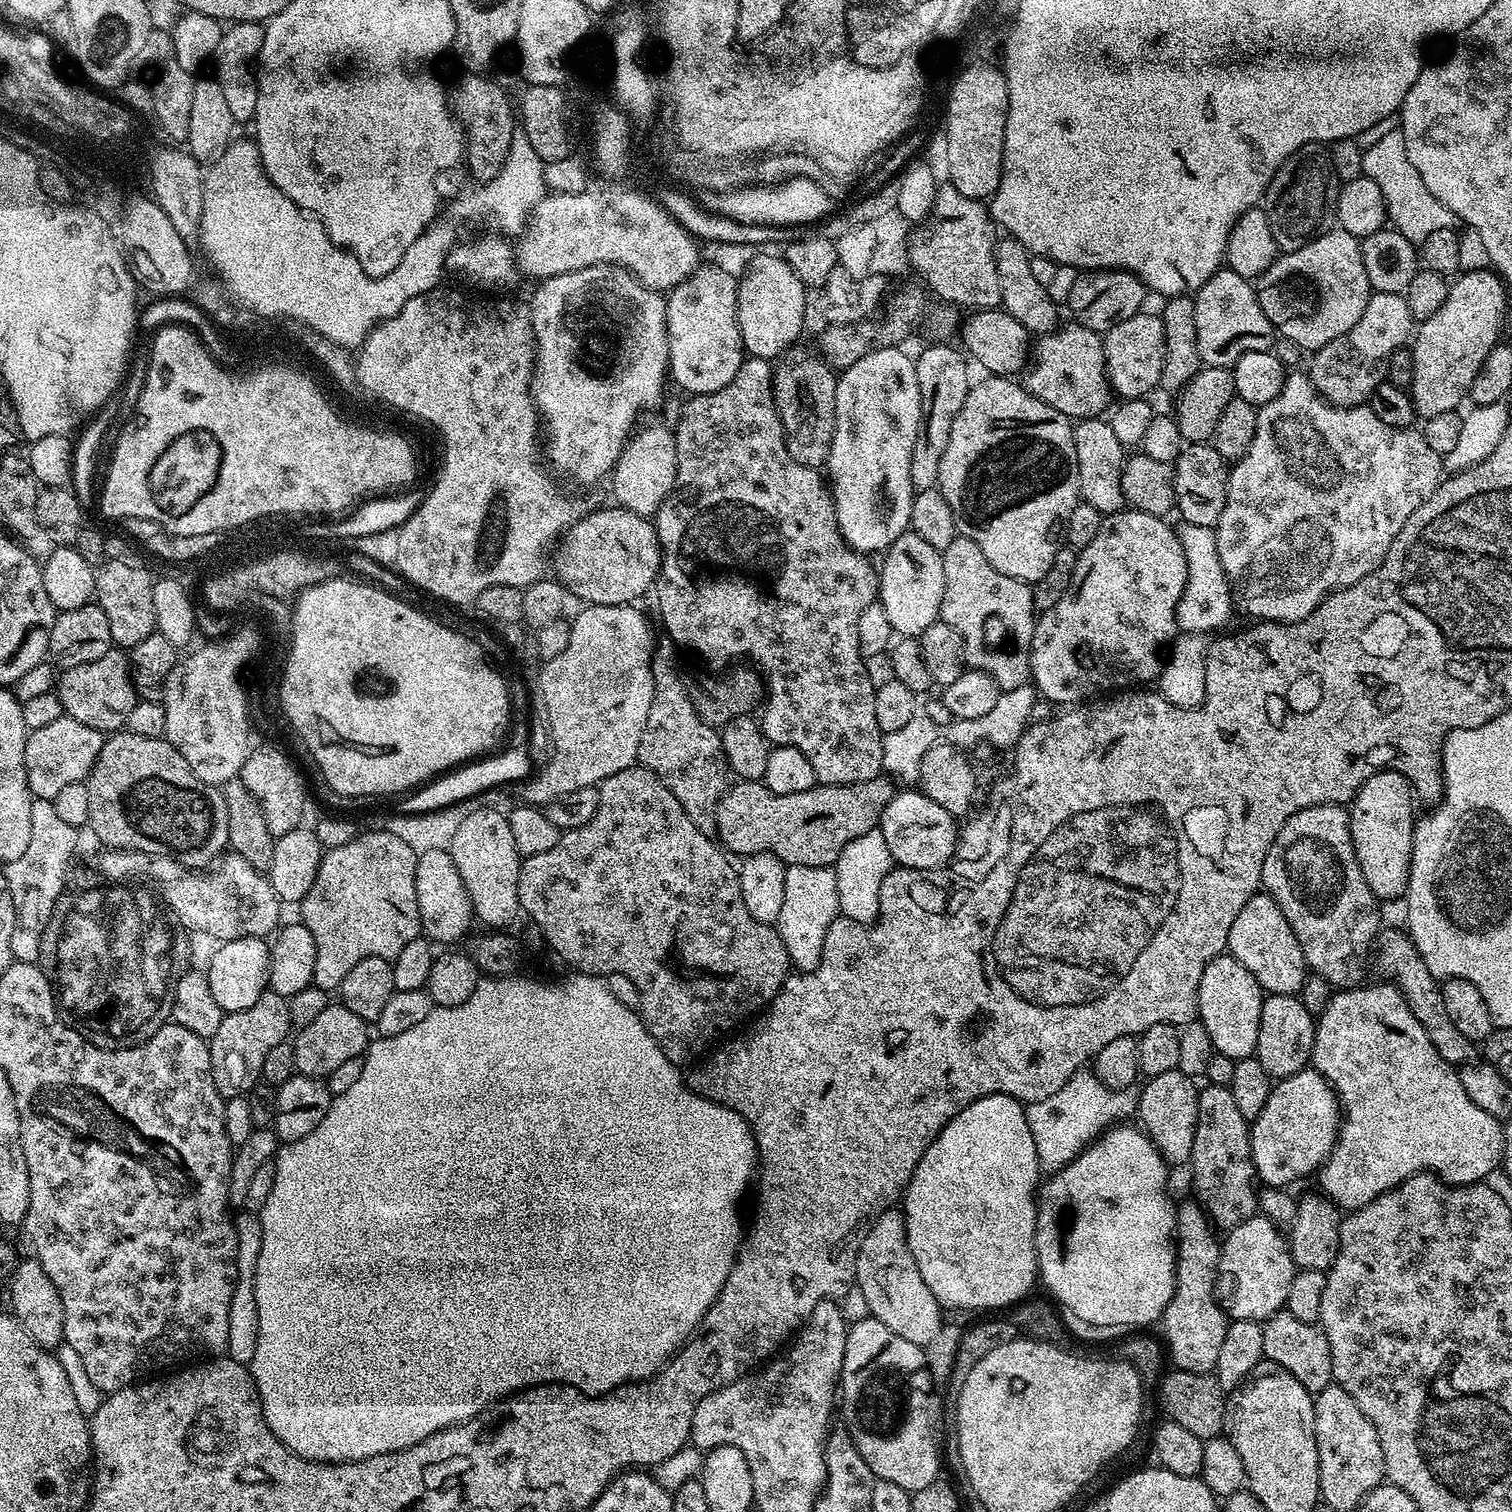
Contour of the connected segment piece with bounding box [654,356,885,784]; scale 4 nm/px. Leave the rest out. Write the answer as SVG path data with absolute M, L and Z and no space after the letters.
M748 356L742 362L738 374L734 374L734 378L730 378L722 390L684 400L684 409L680 411L681 420L674 427L677 444L676 484L654 515L662 553L660 574L654 585L656 608L664 623L663 631L672 643L681 649L689 648L690 651L697 652L706 663L713 664L708 665L713 669L727 669L727 664L739 656L749 656L753 660L749 661L758 666L766 681L766 699L762 704L764 713L759 713L758 719L769 745L802 750L802 754L806 754L810 761L810 766L814 766L814 774L821 784L857 784L881 775L883 769L885 733L880 731L878 717L874 715L877 688L870 682L870 674L866 674L864 657L860 655L858 646L858 618L862 618L862 610L866 610L866 606L877 603L880 574L877 565L872 565L865 553L856 552L842 538L836 517L836 501L832 498L825 477L817 469L802 466L802 462L794 462L794 458L790 458L786 450L784 427L772 397L773 375L774 368L769 361Z

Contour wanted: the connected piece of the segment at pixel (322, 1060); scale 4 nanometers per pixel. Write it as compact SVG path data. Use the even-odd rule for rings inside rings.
M329 1002L326 1010L310 1022L310 1026L299 1029L295 1033L292 1049L294 1050L294 1062L296 1070L302 1076L315 1076L317 1078L327 1078L331 1072L338 1070L345 1062L358 1060L368 1051L370 1043L369 1021L358 1018L354 1010L350 1010L345 1004L339 1002Z

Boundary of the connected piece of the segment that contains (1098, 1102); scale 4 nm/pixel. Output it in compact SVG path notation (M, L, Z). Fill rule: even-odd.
M1088 1070L1075 1072L1054 1094L1045 1100L1037 1100L1027 1105L1028 1125L1030 1134L1034 1134L1034 1146L1040 1159L1040 1167L1044 1170L1064 1168L1083 1148L1087 1148L1093 1140L1097 1139L1105 1130L1129 1119L1136 1110L1137 1097L1131 1091L1115 1092L1102 1083L1095 1074Z

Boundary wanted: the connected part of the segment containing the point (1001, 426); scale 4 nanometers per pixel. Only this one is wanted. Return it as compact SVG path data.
M991 374L985 375L983 378L985 380L980 380L977 384L975 381L969 387L966 402L962 402L962 410L958 410L958 414L954 418L954 426L950 426L950 442L946 442L946 451L942 454L942 466L938 466L938 487L942 498L946 498L946 502L950 502L950 510L954 510L957 533L970 538L970 542L974 542L978 546L978 550L982 550L982 554L986 554L986 562L990 562L990 566L994 566L994 570L1015 580L1023 580L1025 584L1031 586L1042 578L1042 574L1046 574L1046 570L1050 570L1050 566L1054 566L1054 558L1062 547L1064 524L1070 518L1070 510L1074 510L1074 506L1081 503L1074 424L1066 414L1054 410L1054 406L1046 406L1046 402L1034 398L1034 394L1030 394L1024 389L1023 383L1006 376Z

